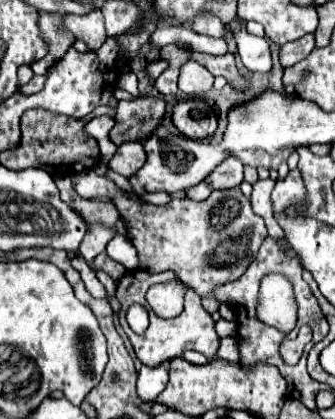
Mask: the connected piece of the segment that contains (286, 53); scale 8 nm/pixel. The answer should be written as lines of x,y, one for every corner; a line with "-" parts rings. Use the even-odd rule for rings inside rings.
304,35
292,43
286,43
280,47
280,65
288,67
294,65
298,61
302,61
306,55
310,55
310,51
314,49
314,35

